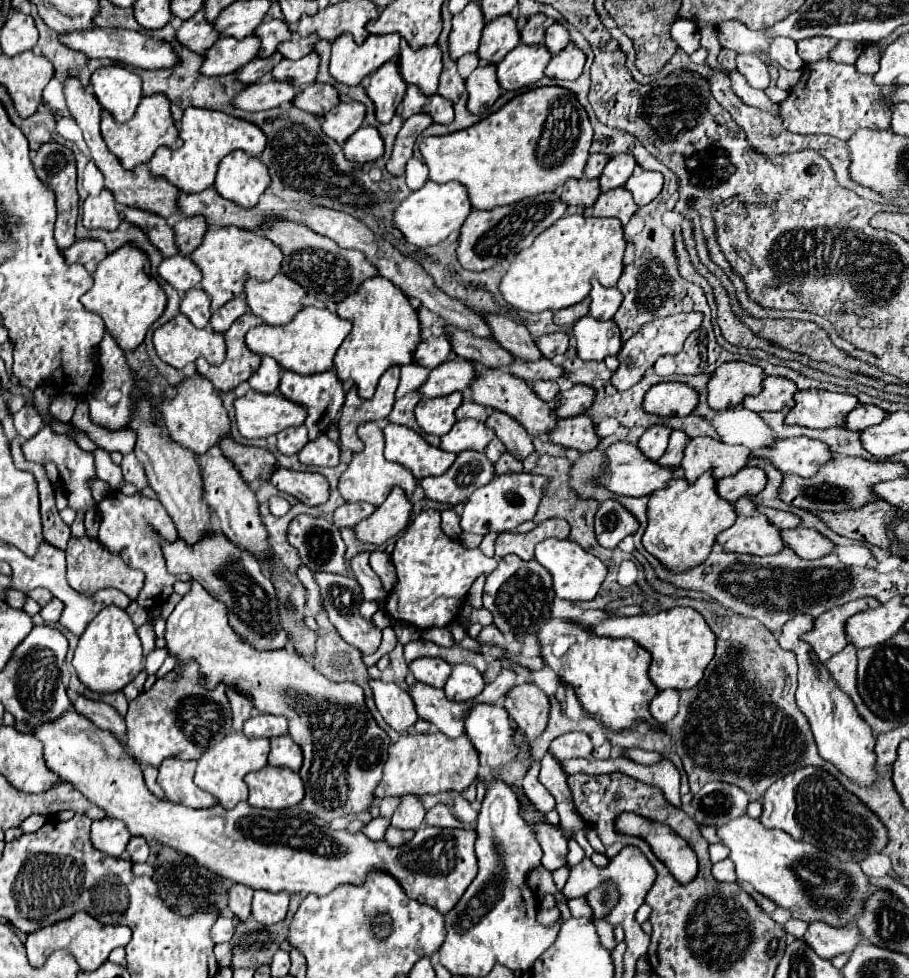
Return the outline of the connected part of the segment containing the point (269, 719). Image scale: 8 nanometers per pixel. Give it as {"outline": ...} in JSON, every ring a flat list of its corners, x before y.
{"outline":[[254,714,244,722,242,728,248,738,276,738,288,734,288,720,284,716,272,714]]}

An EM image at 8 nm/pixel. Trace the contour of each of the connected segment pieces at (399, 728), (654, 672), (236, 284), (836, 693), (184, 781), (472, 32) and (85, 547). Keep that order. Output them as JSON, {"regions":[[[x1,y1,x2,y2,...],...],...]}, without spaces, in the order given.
{"regions":[[[370,680,370,688,374,692,376,708,390,728,396,732,406,732,410,726,414,726,418,716,414,702,404,688,384,680]],[[670,608,658,614,646,616,630,616,630,618,608,618,598,626,592,626,590,632,594,636,608,636,608,638,632,638,644,650,652,654,650,664,650,680,656,684,658,690,674,688,674,690,688,690,694,688,714,658,716,650,716,636,706,626,704,618,692,608]],[[230,226,226,230,208,228,202,244,190,254,190,260,202,272,200,284,202,290,208,294,210,310,214,312,232,298,244,296,242,282,246,282,246,278,256,278,260,282,274,278,280,272,282,252,278,252,278,246,274,246,268,238,260,234,250,234,248,230,236,230,234,226]],[[798,614,790,622,786,622,778,634,778,644,784,650,794,652,798,658,798,668,800,668,798,670,798,692,796,692,798,708,810,722,820,756,832,762,844,776,848,776,860,788,868,788,876,782,876,772,874,772,876,758,872,752,874,748,872,730,866,722,862,722,862,718,858,718,858,712,852,708,854,704,850,702,850,698,846,698,846,694,842,694,838,686,834,686,834,680,830,678,830,674,826,674,826,668,814,668,810,660,810,646,806,646,806,642,800,640,800,636,806,630,810,630,812,622,814,620,808,614]],[[166,758,162,766,158,768,158,784,166,792,168,800,192,808,210,808,218,804,216,798,212,798,208,792,200,790,192,778,194,778,194,760,180,760,180,758]],[[470,2,464,8,464,12,456,14,452,18,452,32,450,32,450,38,448,38,450,58,458,60,468,52,476,52,482,28,484,28,482,10,480,10,478,4]],[[82,536,82,538,70,538,68,548,66,548,66,558,68,558,68,584,82,594,94,594,102,588,116,588,124,592,130,600,136,600,138,590,144,584,144,574,140,570,134,570,124,564,122,558,116,554,110,554,98,540]]]}

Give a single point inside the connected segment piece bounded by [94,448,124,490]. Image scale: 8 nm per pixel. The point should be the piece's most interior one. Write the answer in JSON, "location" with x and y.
{"location":[108,471]}

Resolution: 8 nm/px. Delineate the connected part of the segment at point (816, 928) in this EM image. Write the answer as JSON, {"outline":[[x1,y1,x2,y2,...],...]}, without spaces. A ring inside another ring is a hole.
{"outline":[[812,922,802,936,802,940,820,956,820,958,834,958,838,954,848,954,858,944,858,930,850,926,846,930,838,930,834,926,826,926,824,922]]}

